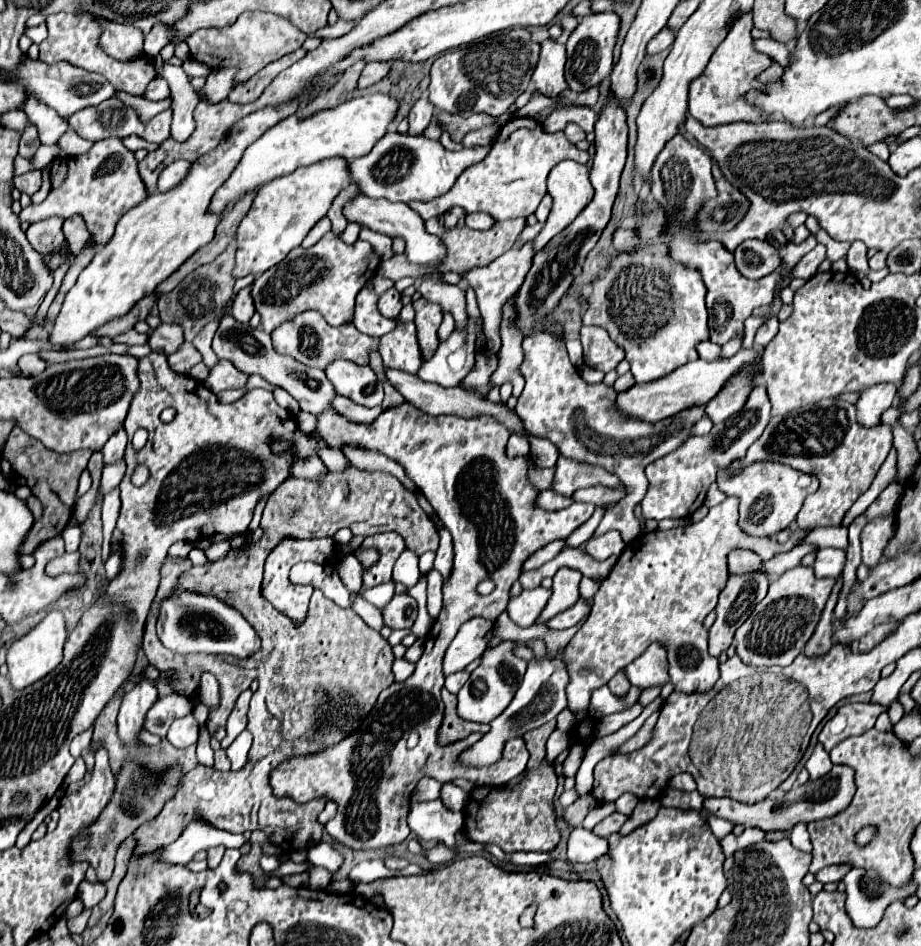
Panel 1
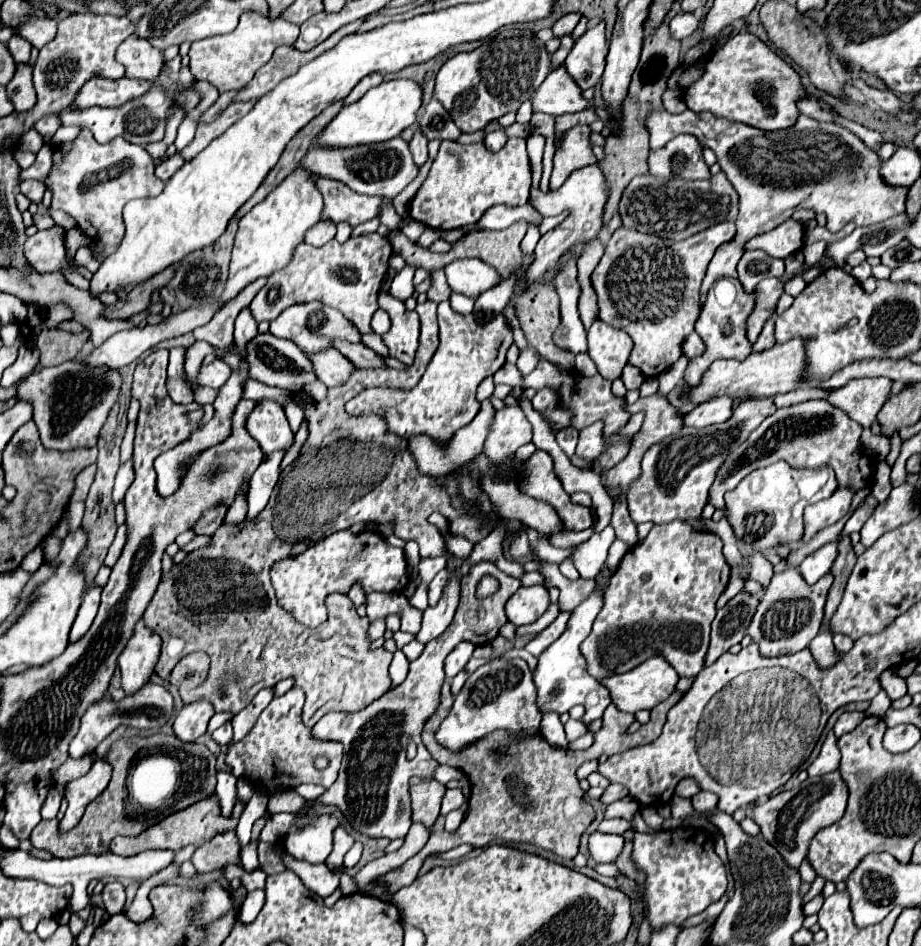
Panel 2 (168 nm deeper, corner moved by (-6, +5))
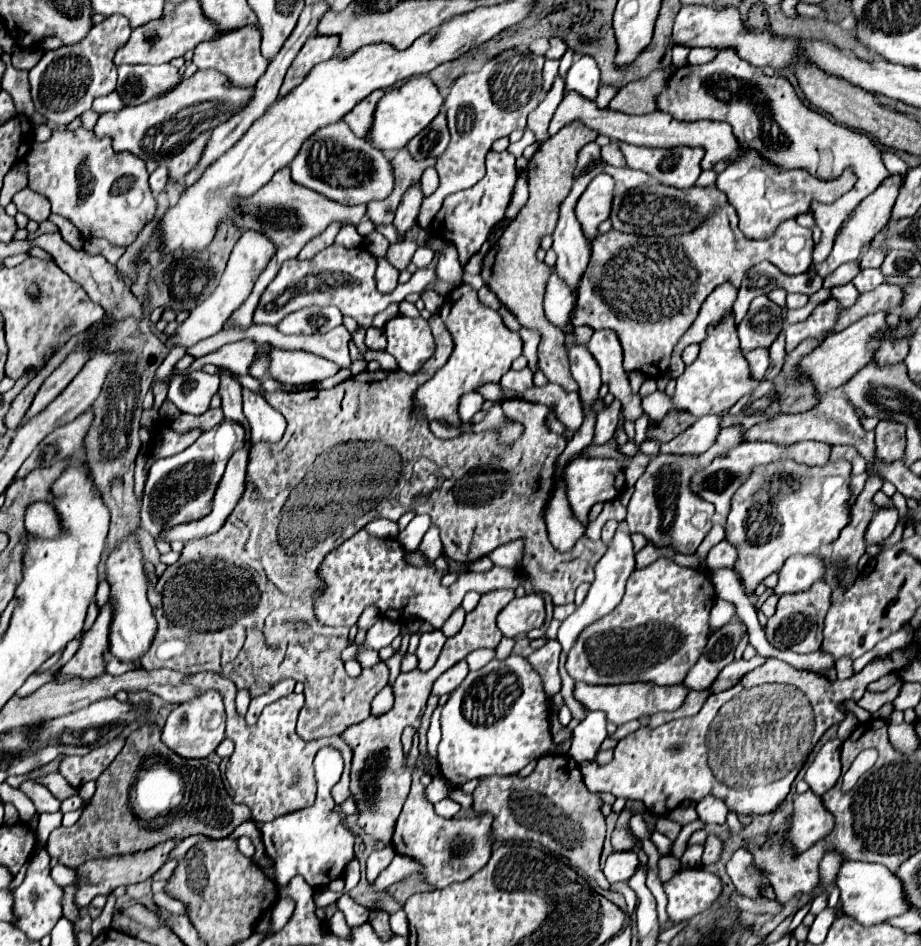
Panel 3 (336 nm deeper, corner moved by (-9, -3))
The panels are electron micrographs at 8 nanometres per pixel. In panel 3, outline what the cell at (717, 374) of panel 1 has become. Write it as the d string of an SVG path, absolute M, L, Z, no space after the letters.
M884 310L868 314L868 316L860 318L858 322L854 322L852 326L848 326L844 332L828 336L824 340L824 344L812 352L812 356L808 356L804 362L800 362L800 372L804 372L806 376L812 376L812 382L816 384L816 390L820 394L824 394L830 388L840 388L844 384L844 380L850 380L852 374L856 374L860 368L864 368L864 364L872 362L872 358L878 350L876 344L880 342L882 332L888 328L886 314L888 312L884 312Z

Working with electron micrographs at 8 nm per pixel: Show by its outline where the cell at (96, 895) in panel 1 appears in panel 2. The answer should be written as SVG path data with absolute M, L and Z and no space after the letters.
M107 882L103 892L103 904L105 904L105 910L109 914L117 914L121 912L123 904L125 904L125 888L119 884L119 882Z

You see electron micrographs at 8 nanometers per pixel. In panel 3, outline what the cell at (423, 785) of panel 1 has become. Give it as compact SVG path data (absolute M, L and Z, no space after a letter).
M420 754L416 769L412 776L412 790L404 802L402 814L396 822L396 830L392 836L394 852L400 856L408 856L422 866L420 876L426 884L434 888L446 888L452 882L464 882L480 868L486 866L492 854L492 814L482 816L466 816L456 820L446 820L436 816L434 806L424 798L424 786L420 777L425 772L423 757Z

